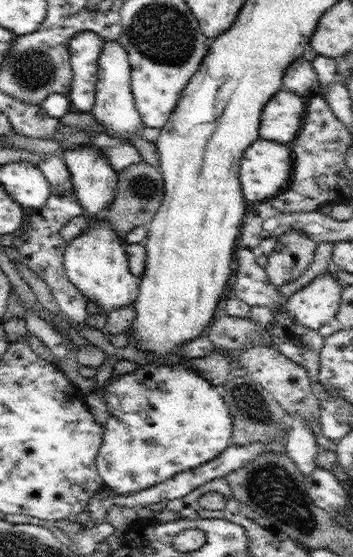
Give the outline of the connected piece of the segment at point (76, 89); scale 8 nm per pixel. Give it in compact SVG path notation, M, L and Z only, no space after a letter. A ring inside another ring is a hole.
M84 31L72 38L68 47L72 69L68 98L73 109L90 112L94 108L98 80L98 59L105 40L95 32Z

